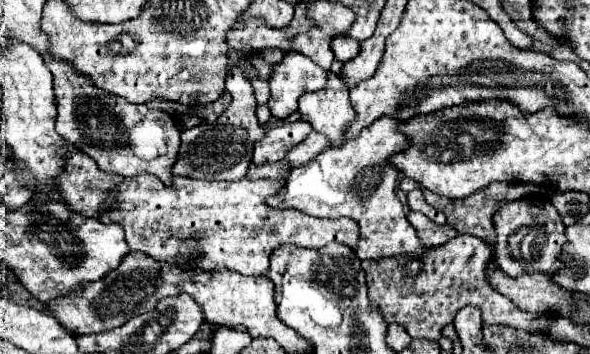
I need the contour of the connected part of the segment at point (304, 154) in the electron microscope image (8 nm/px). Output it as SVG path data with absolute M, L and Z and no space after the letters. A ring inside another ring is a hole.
M310 132L308 138L304 142L300 142L298 146L294 146L288 154L286 154L286 160L292 168L300 166L300 164L306 164L310 162L312 158L316 158L324 148L330 146L330 140L324 138L322 134L318 132Z

